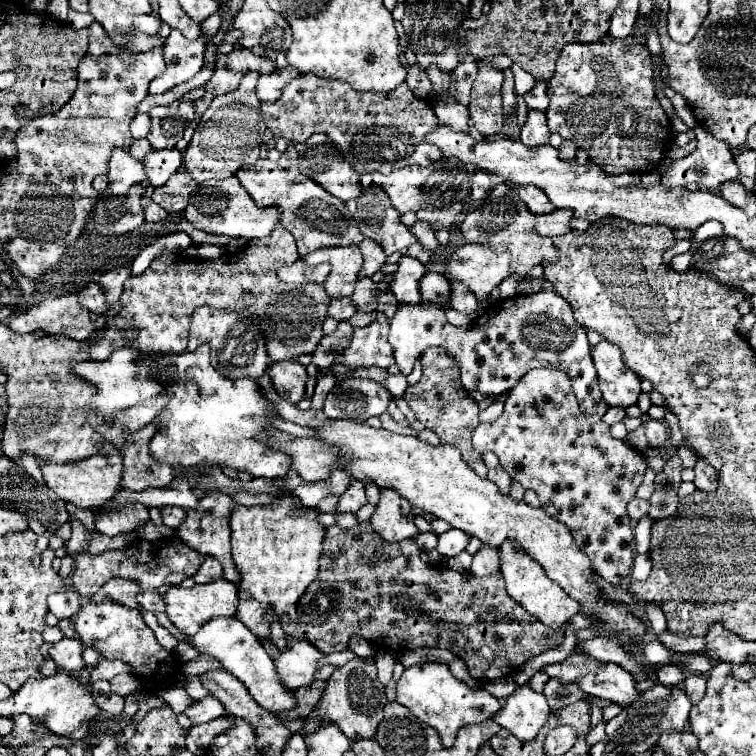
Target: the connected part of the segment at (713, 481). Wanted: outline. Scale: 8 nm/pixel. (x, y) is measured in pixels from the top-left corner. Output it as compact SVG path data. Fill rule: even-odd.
M697 459L693 483L697 485L699 491L715 491L717 489L717 473L705 459Z

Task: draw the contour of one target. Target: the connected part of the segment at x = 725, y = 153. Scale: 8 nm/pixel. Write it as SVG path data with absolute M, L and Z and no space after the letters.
M697 125L693 131L695 131L695 137L697 137L697 149L695 149L691 155L673 161L673 163L661 173L661 185L663 185L665 189L671 189L671 187L685 187L687 183L697 183L697 185L701 185L701 187L705 187L705 189L711 191L711 189L721 187L721 185L723 185L725 181L729 181L729 179L737 179L737 177L739 177L739 169L737 169L737 165L735 165L735 161L733 161L731 149L729 149L723 141L719 141L715 135L707 133L707 131L705 131L703 127L699 127L699 125Z

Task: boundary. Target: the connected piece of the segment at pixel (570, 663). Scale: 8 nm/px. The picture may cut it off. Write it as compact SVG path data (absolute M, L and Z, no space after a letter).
M573 651L565 661L553 663L549 667L543 667L543 671L549 677L557 677L563 683L575 683L575 685L579 685L579 689L585 691L591 697L609 699L609 701L619 703L619 705L631 705L633 701L641 699L641 693L635 689L635 679L633 679L633 675L629 671L625 671L621 665L615 665L615 663L597 661L597 659L593 659L593 657L585 655L585 653Z

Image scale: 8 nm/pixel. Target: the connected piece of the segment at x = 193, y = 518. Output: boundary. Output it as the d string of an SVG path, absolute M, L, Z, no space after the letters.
M205 493L201 505L197 509L185 509L185 521L177 527L177 535L181 537L181 541L185 541L189 547L197 549L199 553L203 555L209 555L209 557L215 557L219 559L219 563L223 565L223 577L231 583L239 583L239 573L235 569L235 563L233 563L233 557L231 557L231 529L229 529L229 515L225 517L223 513L231 513L233 507L237 503L227 495L227 493Z

